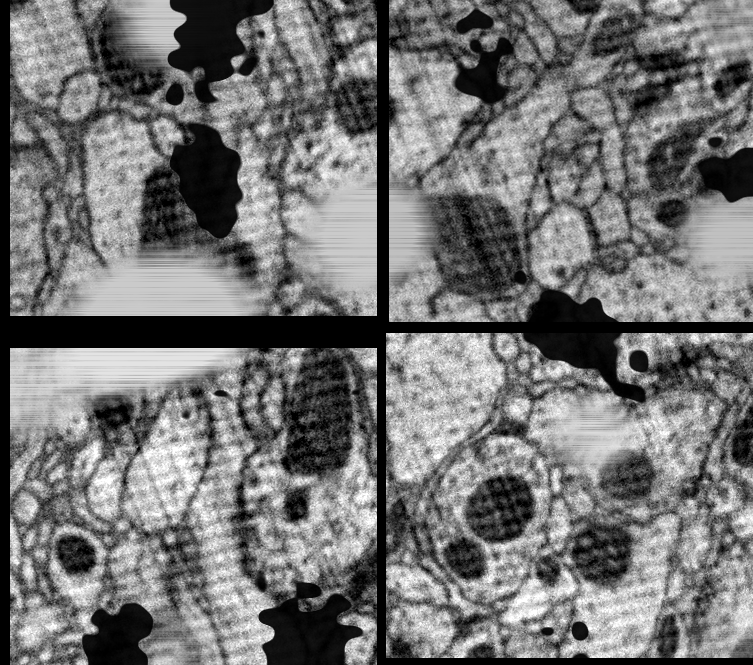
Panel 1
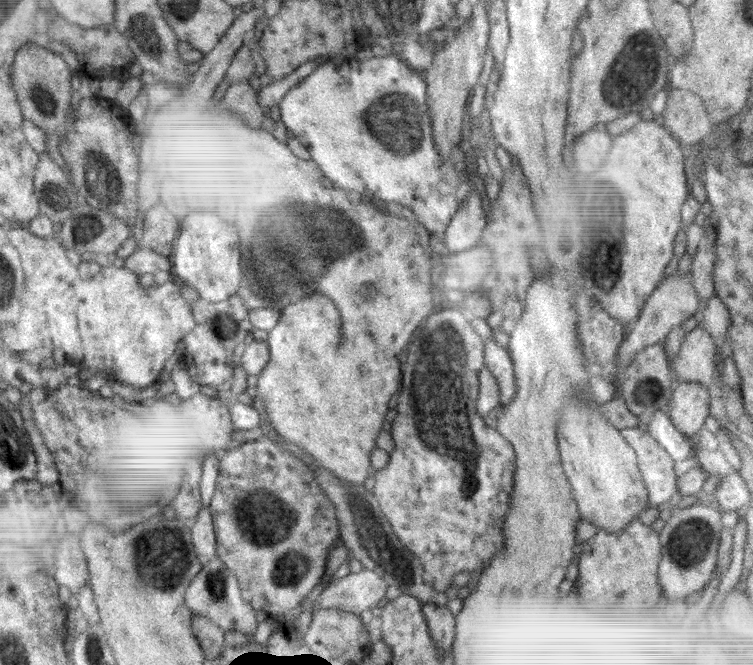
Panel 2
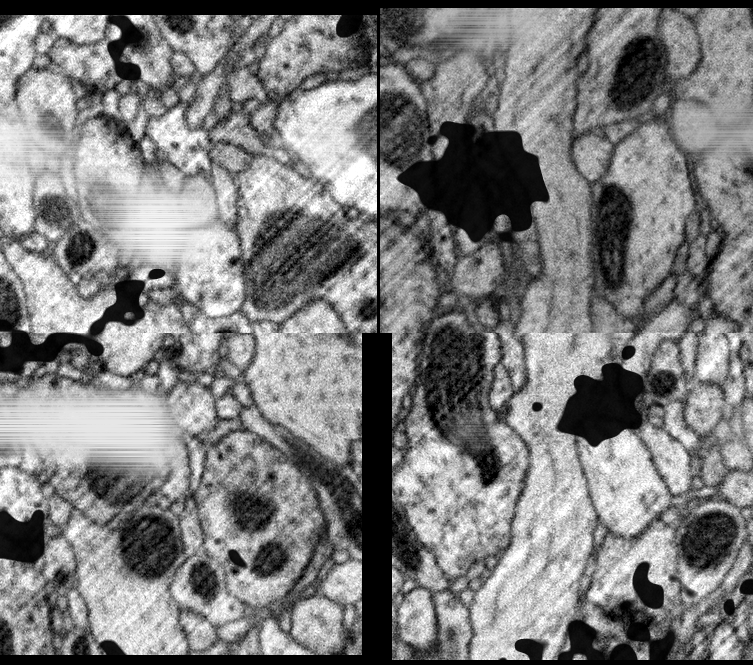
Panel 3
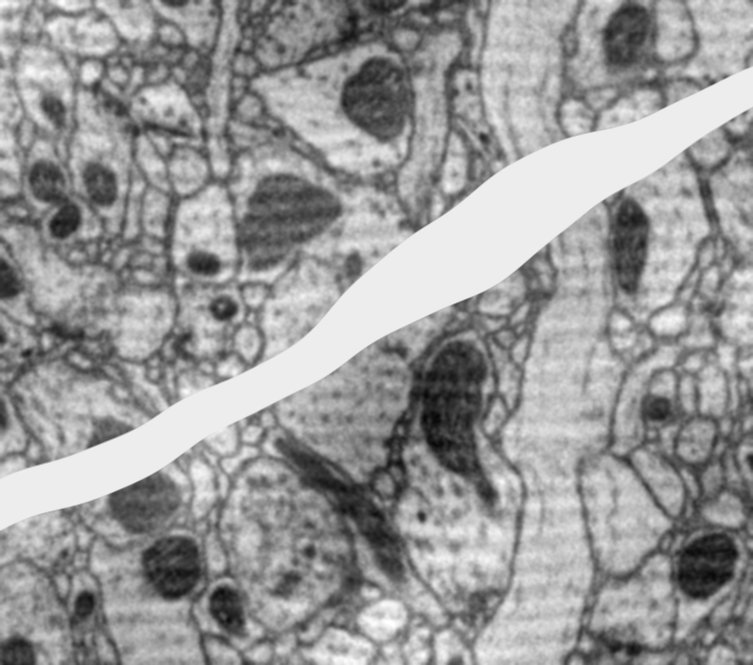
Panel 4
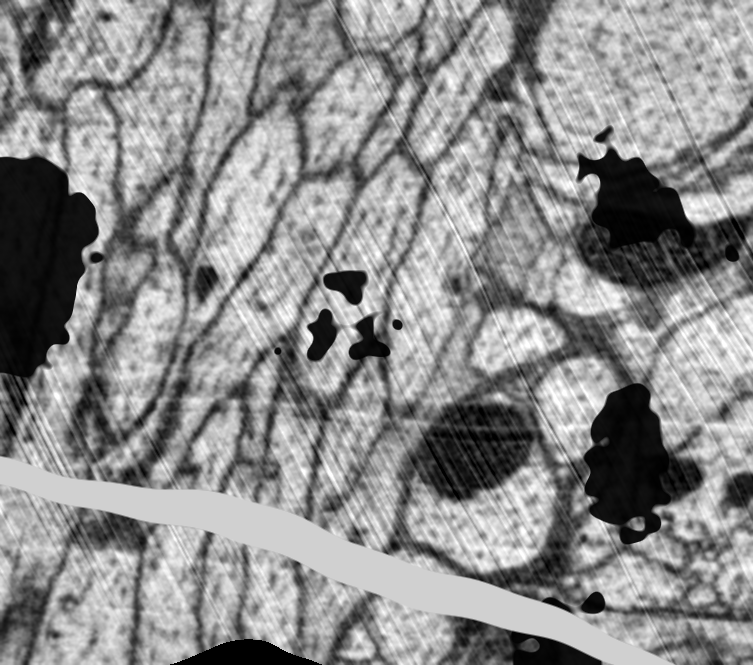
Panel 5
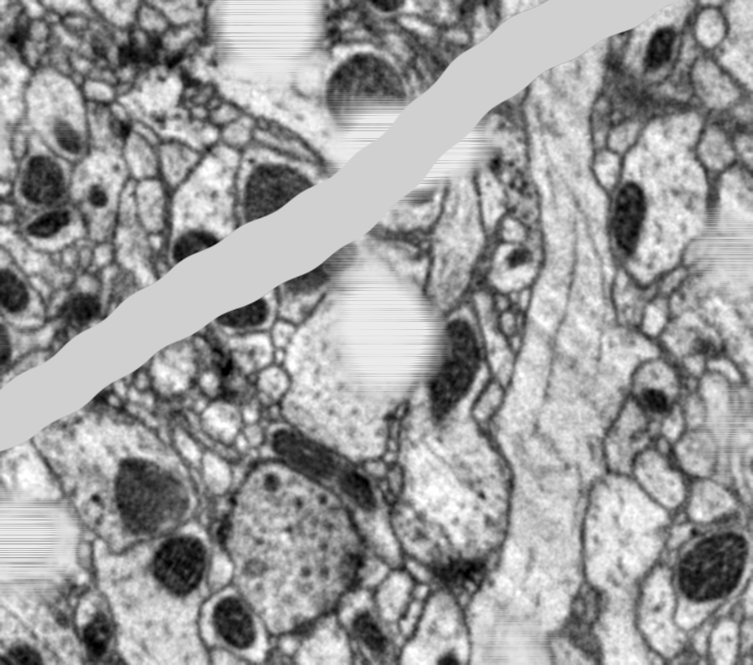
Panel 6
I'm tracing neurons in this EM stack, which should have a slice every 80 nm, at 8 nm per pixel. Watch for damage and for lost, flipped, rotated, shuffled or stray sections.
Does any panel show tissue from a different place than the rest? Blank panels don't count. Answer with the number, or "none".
5

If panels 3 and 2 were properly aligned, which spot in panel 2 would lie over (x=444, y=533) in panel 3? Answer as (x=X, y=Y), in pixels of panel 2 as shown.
(x=429, y=539)

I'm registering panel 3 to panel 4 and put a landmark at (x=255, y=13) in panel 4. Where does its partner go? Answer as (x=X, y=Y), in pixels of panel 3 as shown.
(x=259, y=36)

